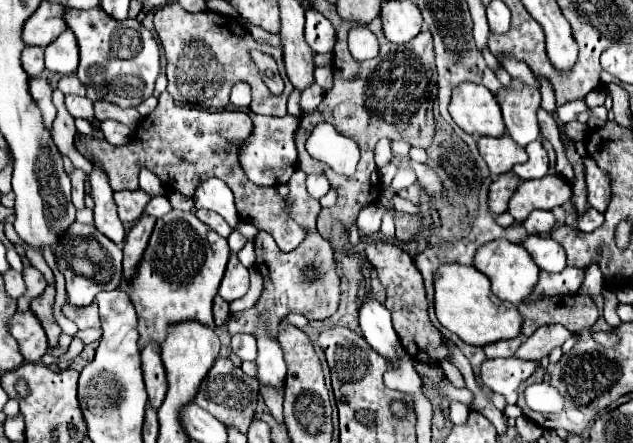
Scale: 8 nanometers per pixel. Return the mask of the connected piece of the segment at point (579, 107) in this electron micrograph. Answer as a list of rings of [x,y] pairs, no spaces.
[[[571,101],[571,103],[565,103],[565,105],[557,107],[557,115],[559,115],[559,119],[561,119],[563,123],[569,123],[569,121],[575,119],[577,113],[585,110],[588,110],[585,101]]]

